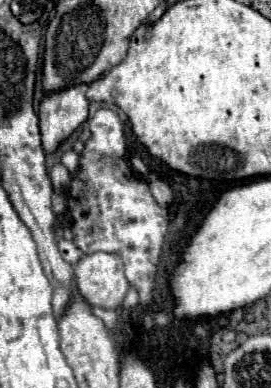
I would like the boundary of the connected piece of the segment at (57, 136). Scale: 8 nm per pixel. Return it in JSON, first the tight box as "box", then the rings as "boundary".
{"box":[39,84,89,154],"boundary":[[[79,84],[43,98],[39,108],[39,128],[43,150],[47,154],[55,152],[87,120],[89,102],[85,92],[87,86]]]}

